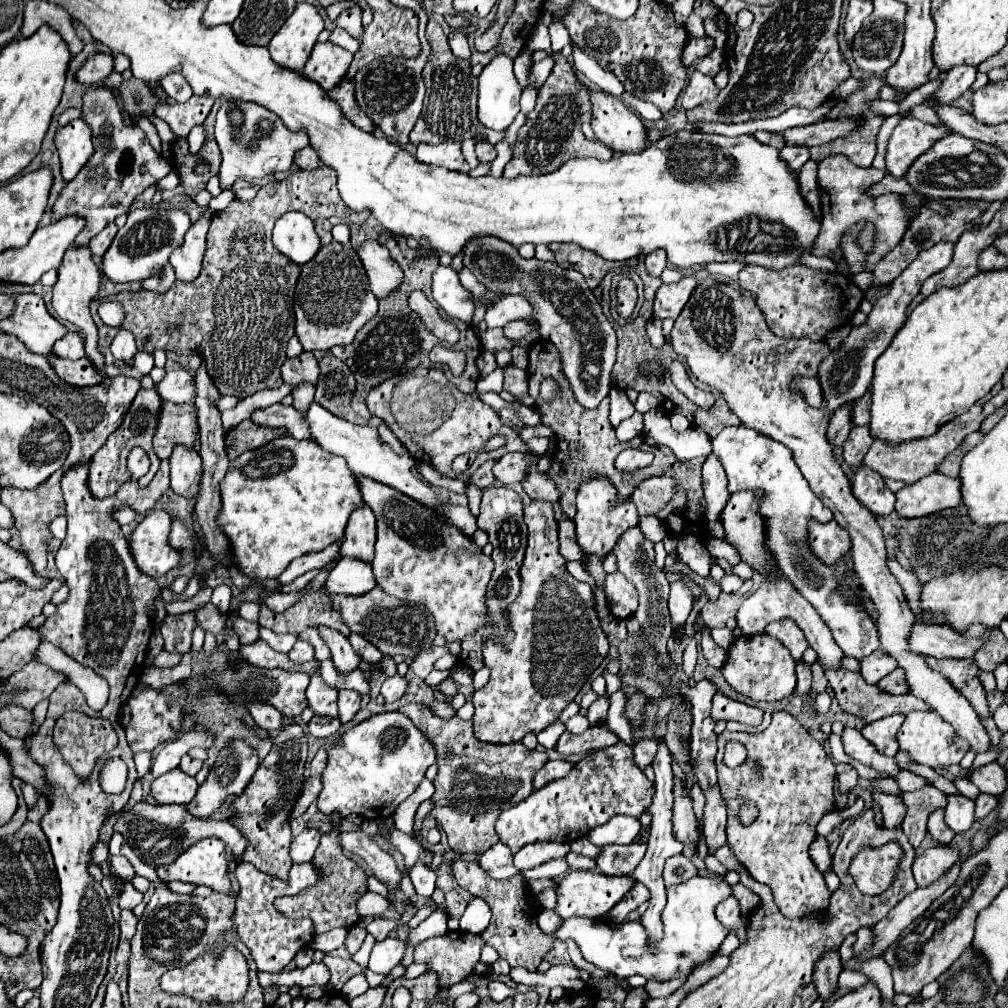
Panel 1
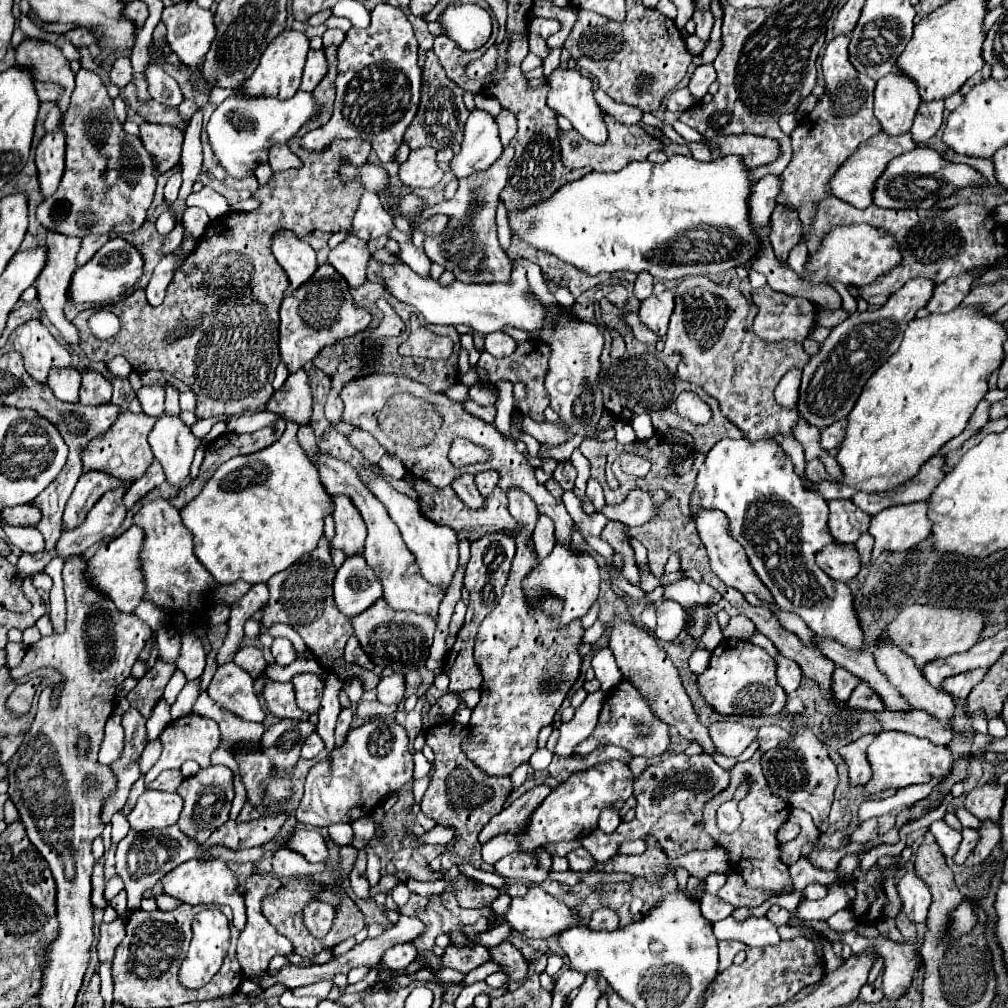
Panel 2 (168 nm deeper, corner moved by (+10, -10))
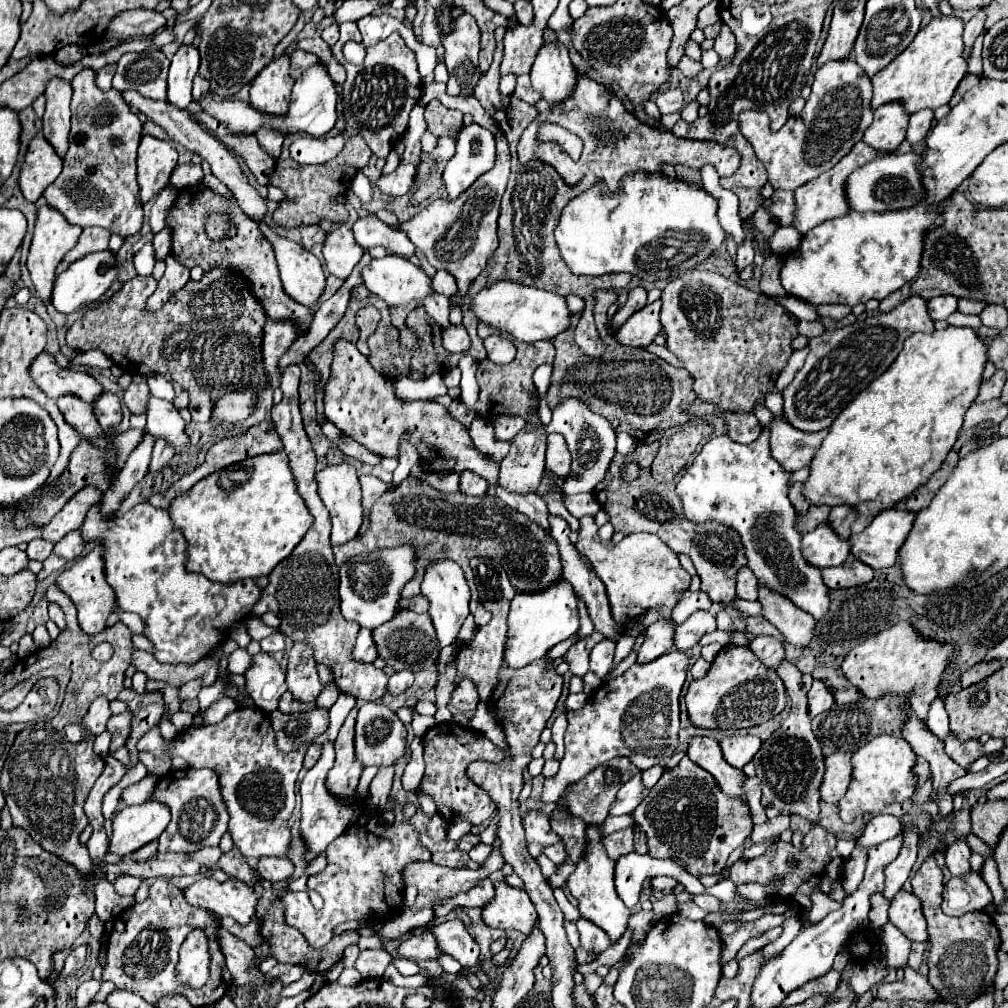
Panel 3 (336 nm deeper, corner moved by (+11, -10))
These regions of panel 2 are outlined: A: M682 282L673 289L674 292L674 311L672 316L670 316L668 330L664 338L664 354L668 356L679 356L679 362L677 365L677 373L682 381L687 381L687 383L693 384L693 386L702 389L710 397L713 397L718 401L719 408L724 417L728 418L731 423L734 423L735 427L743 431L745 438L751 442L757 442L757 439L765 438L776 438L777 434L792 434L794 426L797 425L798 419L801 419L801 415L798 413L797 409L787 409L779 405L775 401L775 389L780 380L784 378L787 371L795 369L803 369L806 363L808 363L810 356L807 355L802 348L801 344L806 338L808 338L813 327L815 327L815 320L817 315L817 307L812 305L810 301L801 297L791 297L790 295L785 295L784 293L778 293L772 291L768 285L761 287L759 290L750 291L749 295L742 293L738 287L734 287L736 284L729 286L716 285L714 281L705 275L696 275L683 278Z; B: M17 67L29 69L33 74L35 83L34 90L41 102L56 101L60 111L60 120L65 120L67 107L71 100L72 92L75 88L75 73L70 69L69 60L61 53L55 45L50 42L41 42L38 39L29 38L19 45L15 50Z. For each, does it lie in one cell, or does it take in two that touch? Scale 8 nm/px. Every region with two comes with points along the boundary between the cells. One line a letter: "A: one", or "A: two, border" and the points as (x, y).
A: two, border (749, 294), (756, 308), (752, 330), (760, 338), (768, 341), (791, 339), (800, 344)
B: two, border (35, 81), (54, 82), (61, 89), (60, 96), (55, 100)

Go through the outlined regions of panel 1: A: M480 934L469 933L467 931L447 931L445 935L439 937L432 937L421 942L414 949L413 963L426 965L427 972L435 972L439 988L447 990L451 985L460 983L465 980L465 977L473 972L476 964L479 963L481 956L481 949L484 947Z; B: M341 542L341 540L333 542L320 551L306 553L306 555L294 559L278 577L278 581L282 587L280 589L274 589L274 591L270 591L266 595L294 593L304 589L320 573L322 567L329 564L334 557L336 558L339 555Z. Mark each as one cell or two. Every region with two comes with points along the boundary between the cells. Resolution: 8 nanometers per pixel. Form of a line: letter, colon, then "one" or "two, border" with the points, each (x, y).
A: one
B: two, border (320, 569), (312, 568), (307, 570), (287, 584), (282, 585)

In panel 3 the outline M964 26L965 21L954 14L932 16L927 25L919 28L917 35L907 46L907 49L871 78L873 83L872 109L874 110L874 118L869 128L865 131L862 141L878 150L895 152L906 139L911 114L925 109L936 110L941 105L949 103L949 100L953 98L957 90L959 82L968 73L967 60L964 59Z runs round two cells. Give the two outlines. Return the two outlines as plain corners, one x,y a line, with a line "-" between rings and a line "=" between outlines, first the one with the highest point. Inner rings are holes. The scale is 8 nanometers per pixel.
954,14
932,16
927,25
919,28
907,49
871,78
872,109
877,109
884,103
901,101
907,113
915,114
921,110
936,110
941,105
947,105
959,82
968,73
967,60
964,59
964,26
965,21
=
892,101
884,103
884,105
874,109
873,122
865,131
862,141
865,141
865,143
868,143
868,145
878,150
895,152
895,150
899,148
899,145
903,143
904,139
906,139
910,118
911,114
907,113
905,106
903,106
903,102

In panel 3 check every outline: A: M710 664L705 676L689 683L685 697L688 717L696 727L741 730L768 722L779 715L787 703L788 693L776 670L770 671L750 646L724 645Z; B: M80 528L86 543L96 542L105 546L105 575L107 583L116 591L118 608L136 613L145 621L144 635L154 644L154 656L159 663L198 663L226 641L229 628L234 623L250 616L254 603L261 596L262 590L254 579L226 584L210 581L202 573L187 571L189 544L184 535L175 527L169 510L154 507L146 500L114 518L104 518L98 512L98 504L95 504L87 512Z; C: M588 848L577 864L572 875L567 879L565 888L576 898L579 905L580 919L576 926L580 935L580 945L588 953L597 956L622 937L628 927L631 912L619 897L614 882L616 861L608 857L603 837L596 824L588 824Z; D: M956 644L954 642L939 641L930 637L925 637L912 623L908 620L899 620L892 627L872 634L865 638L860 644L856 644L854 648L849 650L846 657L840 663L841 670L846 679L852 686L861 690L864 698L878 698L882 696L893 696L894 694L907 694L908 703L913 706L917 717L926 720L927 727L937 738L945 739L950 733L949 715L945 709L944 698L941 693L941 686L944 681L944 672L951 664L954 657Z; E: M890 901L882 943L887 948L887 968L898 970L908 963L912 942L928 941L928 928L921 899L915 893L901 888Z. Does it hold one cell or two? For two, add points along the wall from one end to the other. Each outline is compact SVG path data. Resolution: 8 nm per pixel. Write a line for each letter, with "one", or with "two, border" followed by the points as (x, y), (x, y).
A: one
B: one
C: two, border (580, 916), (595, 922), (612, 941)
D: two, border (941, 695), (938, 695), (928, 705), (925, 712), (926, 719)
E: two, border (888, 920), (900, 930), (911, 942)

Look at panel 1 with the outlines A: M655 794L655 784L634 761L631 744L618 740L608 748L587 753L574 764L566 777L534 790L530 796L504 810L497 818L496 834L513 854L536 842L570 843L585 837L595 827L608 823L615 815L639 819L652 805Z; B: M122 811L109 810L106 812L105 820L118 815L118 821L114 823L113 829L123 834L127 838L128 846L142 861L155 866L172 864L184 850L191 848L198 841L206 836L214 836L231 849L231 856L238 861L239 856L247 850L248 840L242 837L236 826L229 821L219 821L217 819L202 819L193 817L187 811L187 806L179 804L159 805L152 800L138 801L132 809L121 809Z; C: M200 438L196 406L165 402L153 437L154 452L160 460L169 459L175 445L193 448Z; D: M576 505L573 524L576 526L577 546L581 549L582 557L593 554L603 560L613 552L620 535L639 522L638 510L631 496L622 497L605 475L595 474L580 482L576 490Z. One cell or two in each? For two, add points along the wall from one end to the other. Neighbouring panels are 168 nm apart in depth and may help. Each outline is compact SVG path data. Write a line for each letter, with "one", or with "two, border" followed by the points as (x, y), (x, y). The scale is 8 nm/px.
A: one
B: one
C: one
D: one

